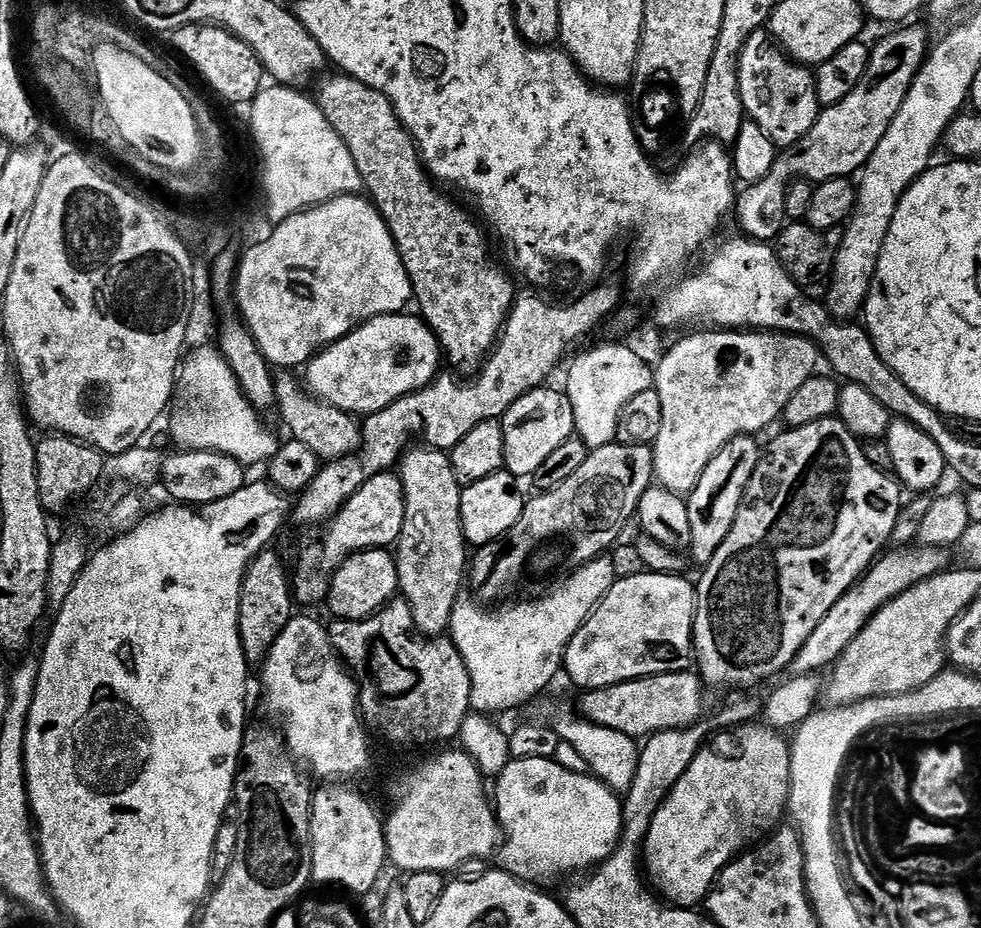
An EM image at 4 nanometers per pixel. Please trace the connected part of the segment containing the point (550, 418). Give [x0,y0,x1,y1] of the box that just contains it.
[498,386,576,478]

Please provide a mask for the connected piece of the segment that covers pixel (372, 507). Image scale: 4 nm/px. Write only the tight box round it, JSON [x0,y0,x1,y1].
[290,470,403,605]

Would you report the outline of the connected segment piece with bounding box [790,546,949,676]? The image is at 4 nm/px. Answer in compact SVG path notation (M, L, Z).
M916 546L911 550L892 551L881 555L876 563L857 580L856 585L845 596L838 598L838 602L834 602L826 618L818 622L814 634L806 638L802 650L798 650L798 654L792 659L790 668L795 675L820 674L823 673L823 668L824 671L831 669L840 655L850 646L850 642L854 642L854 638L858 638L858 634L874 618L874 614L878 614L878 610L885 608L890 601L898 598L906 590L921 584L924 580L929 580L949 567L949 553L942 548Z

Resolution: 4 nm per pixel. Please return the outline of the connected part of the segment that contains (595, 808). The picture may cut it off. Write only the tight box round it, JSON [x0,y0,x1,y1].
[494,757,624,882]

